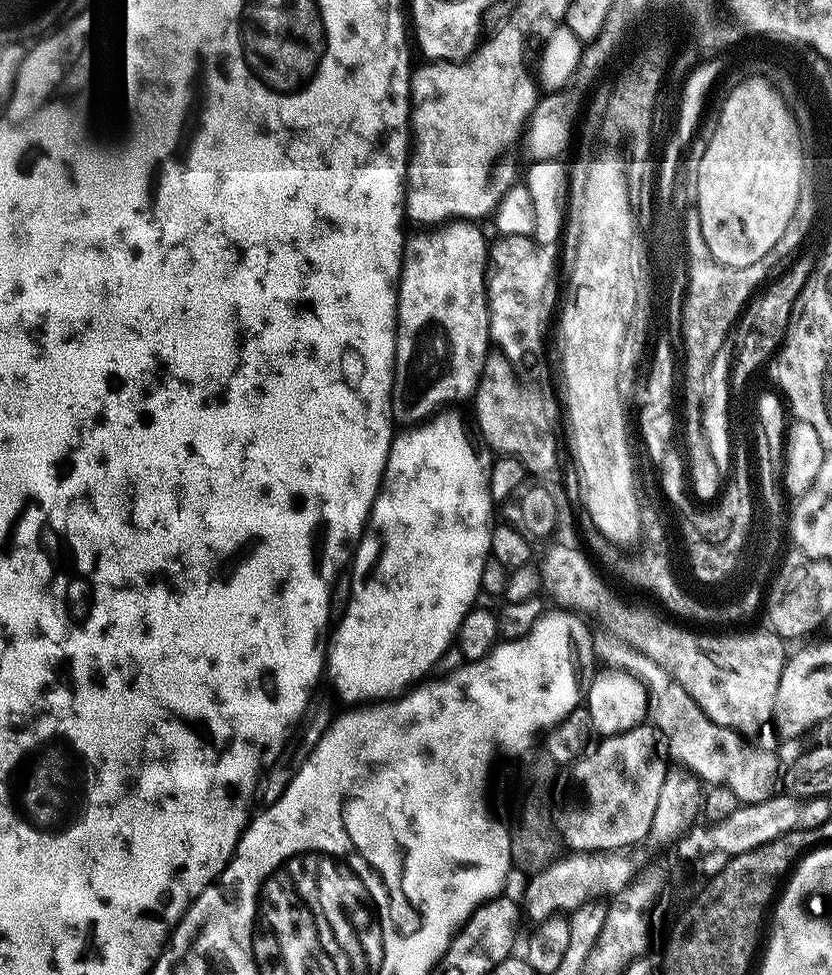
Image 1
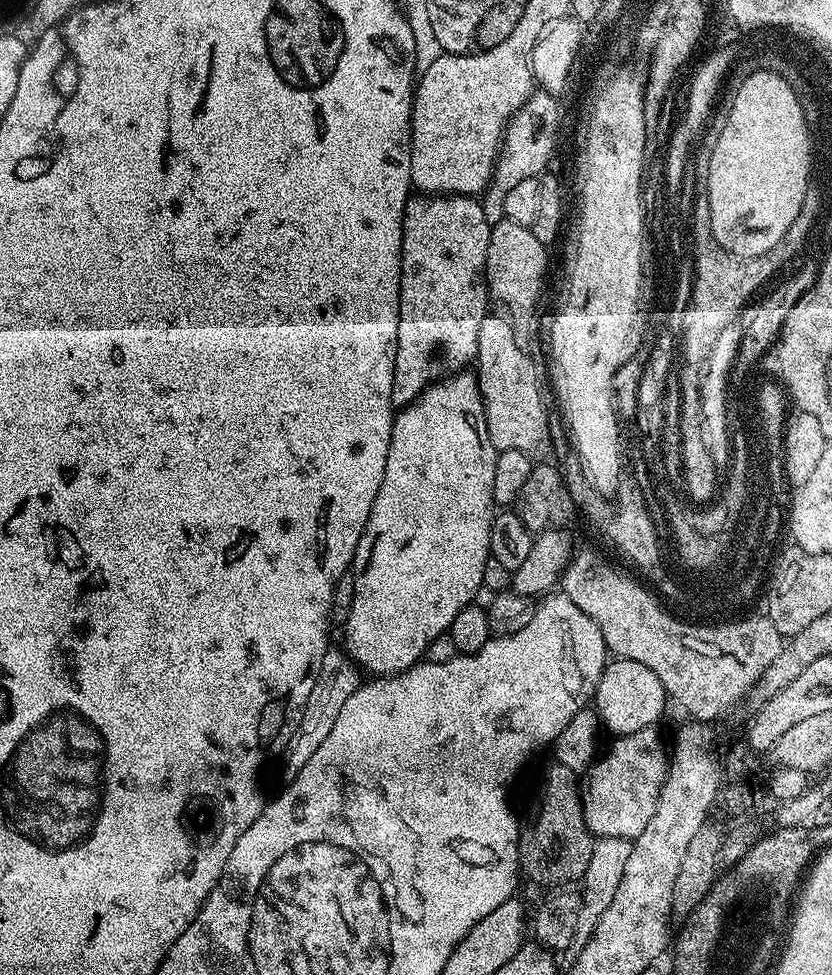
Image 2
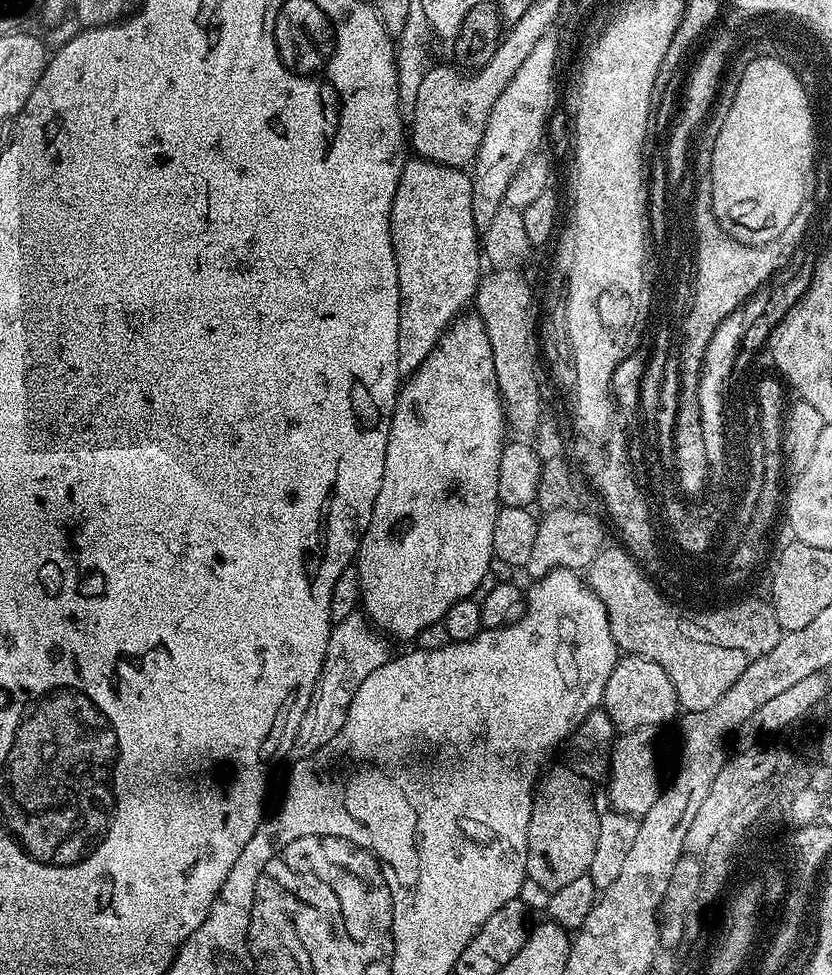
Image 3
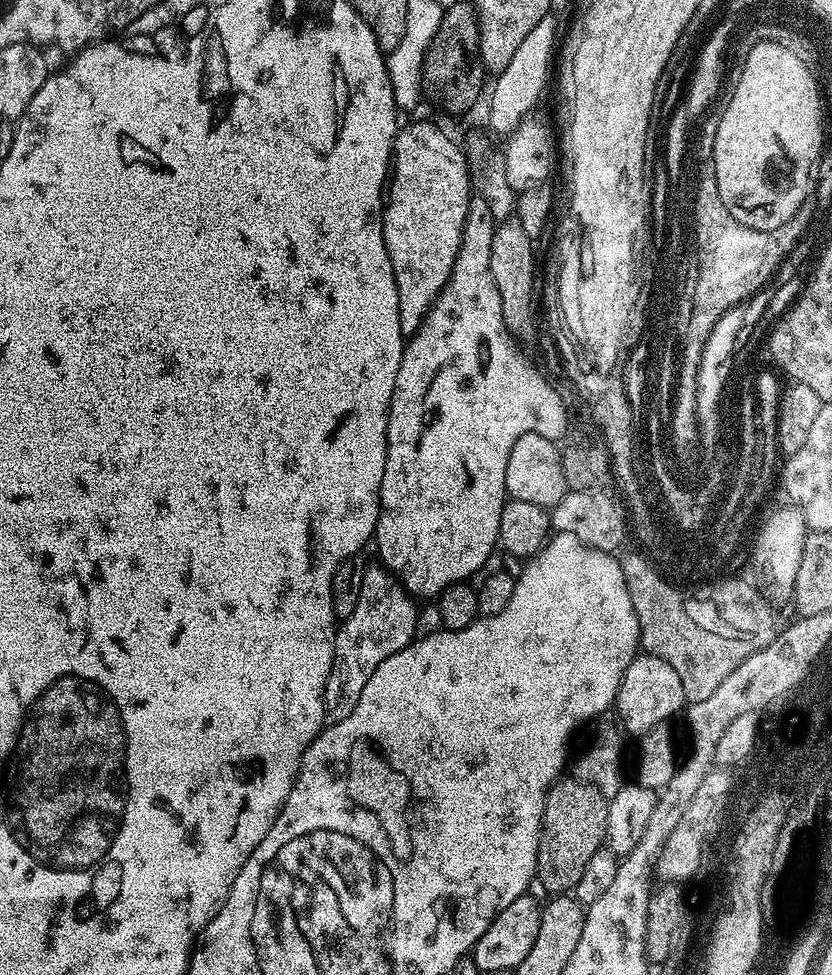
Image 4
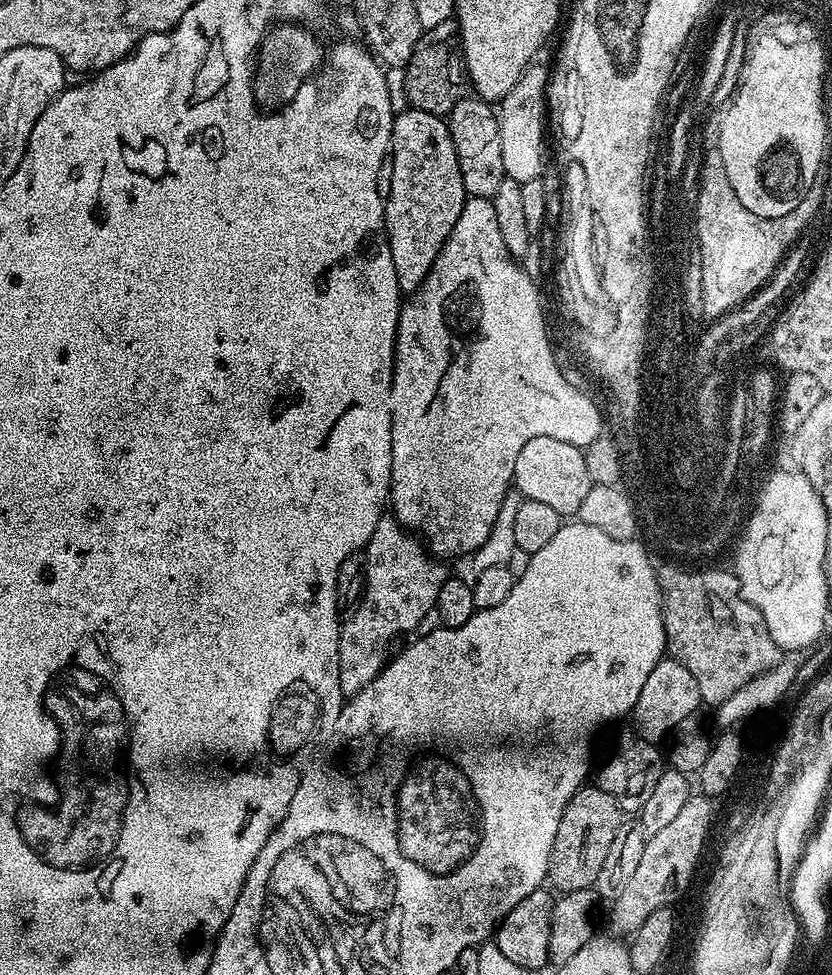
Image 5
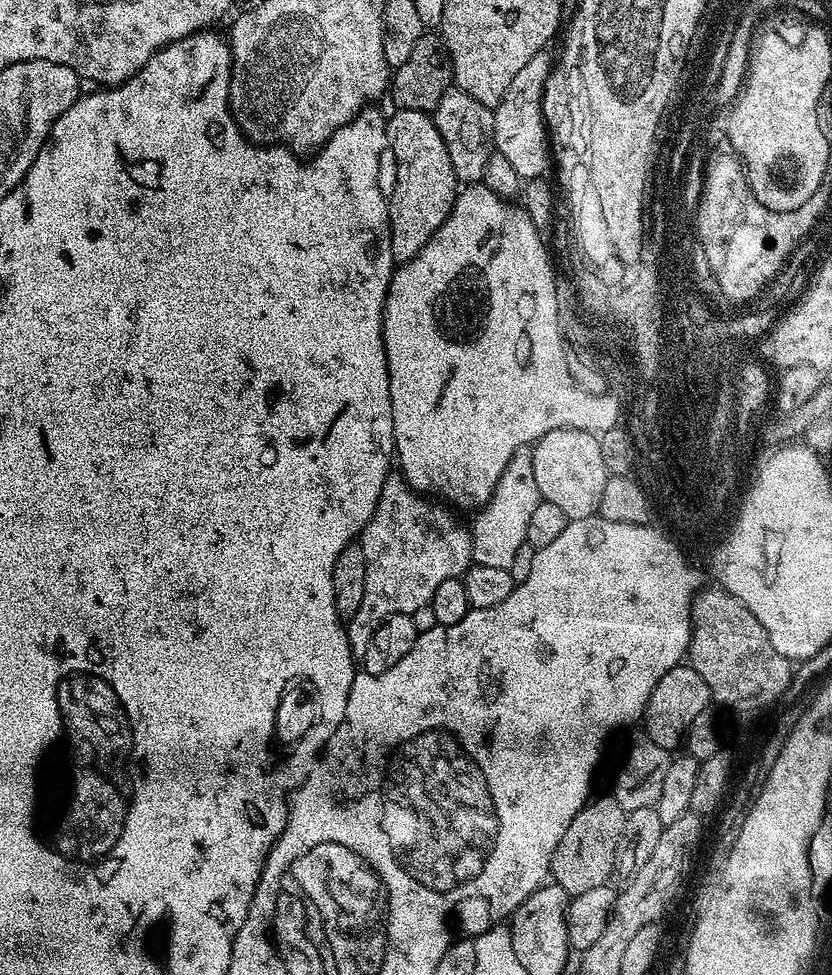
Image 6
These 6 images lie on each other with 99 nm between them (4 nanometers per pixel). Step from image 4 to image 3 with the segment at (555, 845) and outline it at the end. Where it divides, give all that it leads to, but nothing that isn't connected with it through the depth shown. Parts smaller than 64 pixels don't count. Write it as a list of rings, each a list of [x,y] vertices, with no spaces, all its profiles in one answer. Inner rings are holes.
[[[567,766],[550,768],[537,779],[532,793],[526,858],[527,879],[531,883],[533,880],[544,894],[562,890],[562,886],[574,882],[574,878],[589,875],[588,867],[598,843],[601,815],[592,801],[589,781],[585,777]]]

